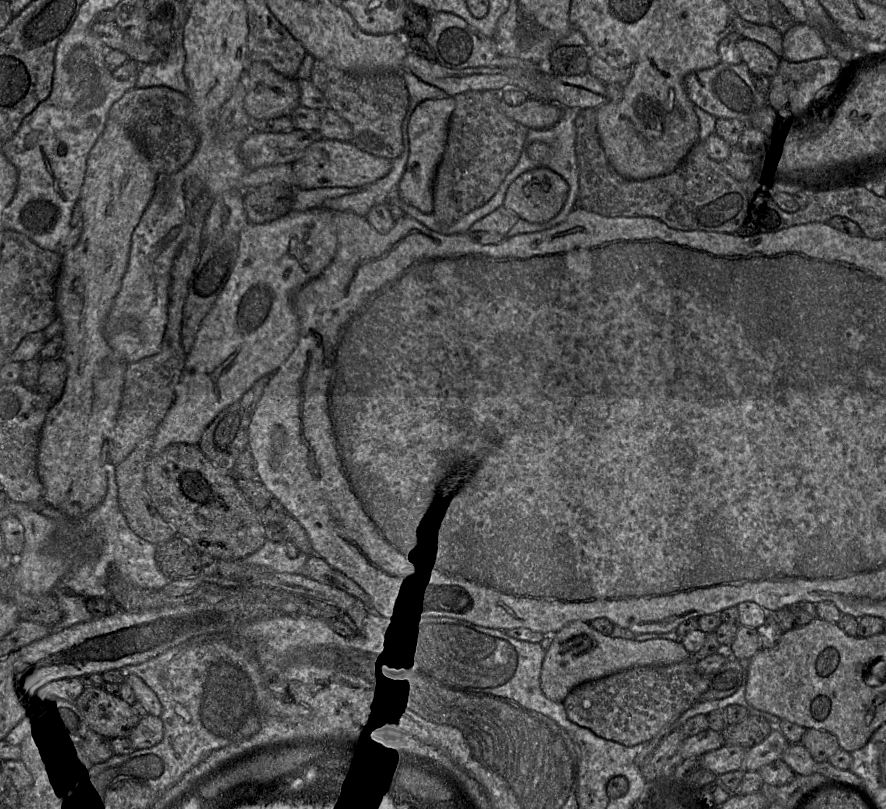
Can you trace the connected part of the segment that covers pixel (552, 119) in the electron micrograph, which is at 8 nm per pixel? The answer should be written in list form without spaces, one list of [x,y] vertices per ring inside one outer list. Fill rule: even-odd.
[[[528,98],[525,102],[510,106],[500,100],[500,108],[510,119],[528,129],[547,129],[554,126],[561,118],[562,107],[551,102]]]

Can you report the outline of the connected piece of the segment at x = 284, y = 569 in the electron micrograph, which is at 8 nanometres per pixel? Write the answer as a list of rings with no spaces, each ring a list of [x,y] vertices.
[[[267,540],[255,552],[241,561],[251,566],[259,566],[280,573],[300,574],[309,555],[299,551],[296,557],[287,555],[283,542]]]

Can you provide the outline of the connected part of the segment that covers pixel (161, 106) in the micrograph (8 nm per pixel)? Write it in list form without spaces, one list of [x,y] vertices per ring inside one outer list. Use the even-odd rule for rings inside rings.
[[[169,87],[133,88],[111,106],[108,119],[116,121],[132,135],[158,176],[168,176],[180,171],[198,146],[198,136],[189,119],[190,110],[188,96]]]

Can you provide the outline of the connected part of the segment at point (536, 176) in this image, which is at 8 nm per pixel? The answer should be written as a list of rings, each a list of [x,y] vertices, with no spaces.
[[[538,167],[519,175],[508,187],[503,207],[514,212],[519,219],[530,223],[542,223],[556,216],[562,209],[568,194],[568,184],[550,168]]]

